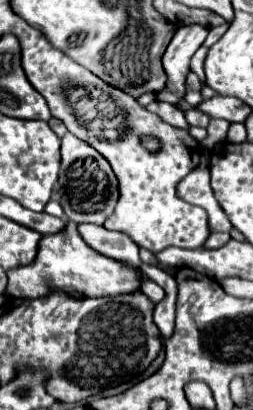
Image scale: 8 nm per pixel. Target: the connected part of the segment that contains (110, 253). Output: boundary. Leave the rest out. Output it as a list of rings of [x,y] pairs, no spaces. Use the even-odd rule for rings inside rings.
[[[92,223],[78,225],[78,231],[82,239],[98,253],[116,261],[124,261],[132,267],[140,267],[142,261],[138,257],[138,245],[128,235],[120,231],[110,231],[104,225],[92,225]]]

